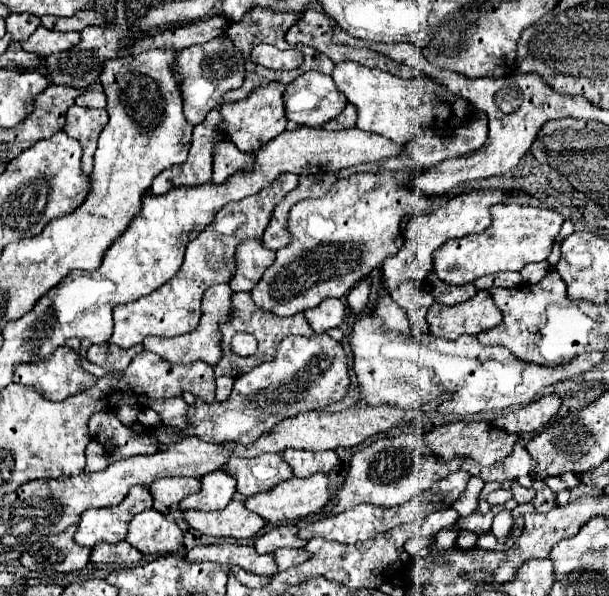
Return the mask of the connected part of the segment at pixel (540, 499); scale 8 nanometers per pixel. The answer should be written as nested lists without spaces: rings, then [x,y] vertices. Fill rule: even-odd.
[[[535,479],[535,481],[533,481],[533,489],[537,491],[537,495],[533,497],[531,505],[533,505],[539,513],[549,511],[549,509],[555,507],[555,493],[553,493],[541,479]]]

